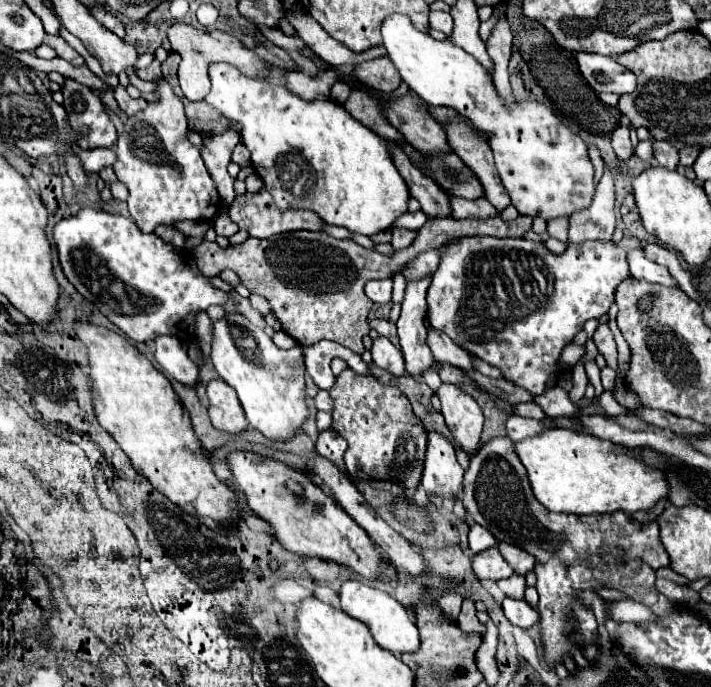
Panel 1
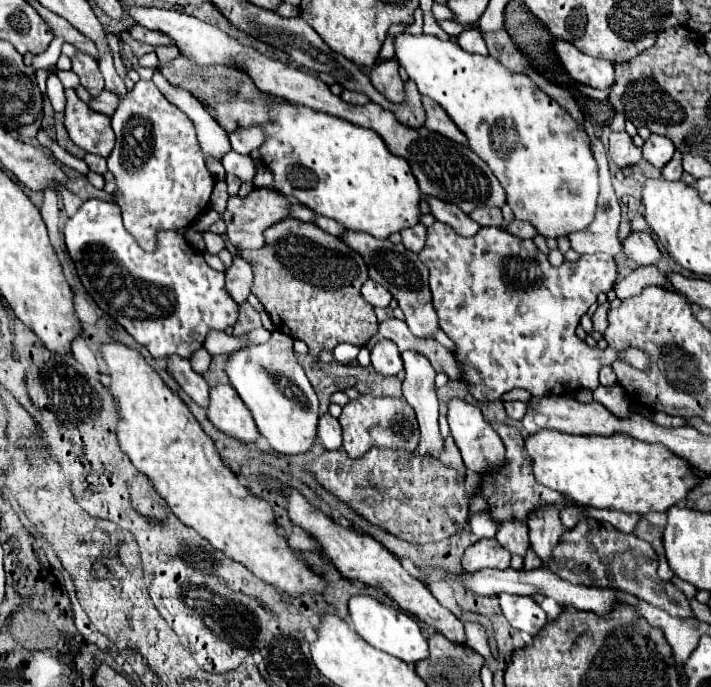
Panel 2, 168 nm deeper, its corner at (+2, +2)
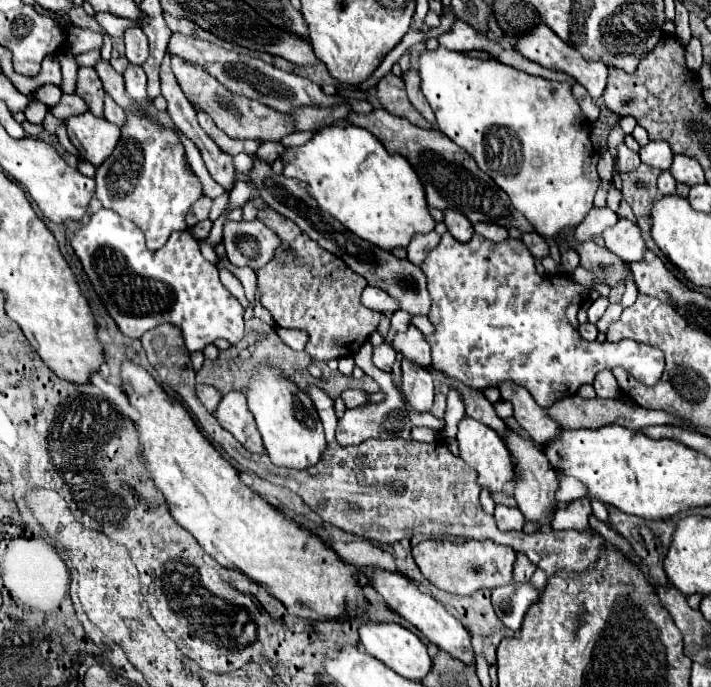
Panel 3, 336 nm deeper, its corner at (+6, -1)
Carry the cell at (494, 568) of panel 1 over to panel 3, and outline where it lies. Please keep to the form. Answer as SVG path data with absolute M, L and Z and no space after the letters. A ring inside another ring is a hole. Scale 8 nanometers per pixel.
M423 540L413 546L413 558L423 576L439 590L469 596L481 588L497 588L511 582L515 552L509 546L499 546L493 540L463 540L463 542L439 542Z

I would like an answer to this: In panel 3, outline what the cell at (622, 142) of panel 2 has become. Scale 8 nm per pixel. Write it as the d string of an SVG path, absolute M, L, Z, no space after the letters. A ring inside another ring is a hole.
M619 144L617 154L619 154L619 164L617 164L619 172L631 172L631 170L635 170L641 164L639 154L635 154L633 150L629 150L625 144Z

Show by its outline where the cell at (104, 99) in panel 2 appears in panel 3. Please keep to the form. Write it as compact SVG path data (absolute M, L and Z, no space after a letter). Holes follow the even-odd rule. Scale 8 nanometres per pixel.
M63 94L61 96L61 100L59 100L59 104L55 104L55 106L49 106L49 112L55 116L55 118L59 118L59 120L67 120L69 116L73 116L73 114L83 114L83 112L87 112L87 104L85 104L85 100L81 100L81 96L77 96L77 94Z

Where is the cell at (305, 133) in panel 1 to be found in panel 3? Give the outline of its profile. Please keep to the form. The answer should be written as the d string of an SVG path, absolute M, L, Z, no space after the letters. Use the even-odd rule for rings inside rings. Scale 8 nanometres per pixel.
M325 126L305 146L287 148L283 174L309 184L313 198L355 236L383 248L407 248L415 234L435 228L425 200L425 188L405 156L389 154L385 146L359 126Z

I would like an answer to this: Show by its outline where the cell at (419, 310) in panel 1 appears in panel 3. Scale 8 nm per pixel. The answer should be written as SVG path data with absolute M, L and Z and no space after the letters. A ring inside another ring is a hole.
M403 358L401 368L403 368L403 384L401 384L403 394L417 412L429 412L435 394L433 376L425 368L409 362L407 358Z

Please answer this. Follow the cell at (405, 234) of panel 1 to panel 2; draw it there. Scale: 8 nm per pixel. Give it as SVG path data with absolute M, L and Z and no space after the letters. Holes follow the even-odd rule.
M413 225L401 231L401 243L405 245L405 249L419 253L425 247L425 227L423 225Z

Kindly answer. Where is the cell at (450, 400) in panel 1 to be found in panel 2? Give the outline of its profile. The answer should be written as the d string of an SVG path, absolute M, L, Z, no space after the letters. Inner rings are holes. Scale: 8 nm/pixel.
M451 399L447 419L449 419L451 435L453 435L455 445L459 447L459 451L463 455L467 469L473 469L475 473L485 473L489 467L497 467L503 463L505 447L503 447L499 435L493 431L493 427L483 419L483 413L477 405L467 403L463 399Z

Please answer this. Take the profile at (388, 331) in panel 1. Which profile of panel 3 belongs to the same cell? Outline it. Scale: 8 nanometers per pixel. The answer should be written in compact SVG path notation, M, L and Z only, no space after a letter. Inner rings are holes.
M413 324L409 326L407 332L399 332L393 338L393 348L401 350L403 356L415 364L429 364L431 362L431 348L425 342L425 336L421 334L421 330L417 330Z

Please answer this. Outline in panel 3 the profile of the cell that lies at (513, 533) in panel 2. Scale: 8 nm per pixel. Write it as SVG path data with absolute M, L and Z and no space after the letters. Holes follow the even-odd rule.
M497 506L495 508L495 520L497 526L503 530L521 530L523 528L523 514L519 508L509 508L509 506Z

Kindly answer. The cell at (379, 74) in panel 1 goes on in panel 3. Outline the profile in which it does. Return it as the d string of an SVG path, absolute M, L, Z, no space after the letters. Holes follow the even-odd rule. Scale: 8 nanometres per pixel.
M389 72L385 78L379 80L377 84L377 98L381 102L381 106L391 112L393 116L401 116L407 118L411 124L419 126L419 128L433 128L431 122L427 122L409 102L407 92L405 92L405 84L401 76L395 76L393 72Z

